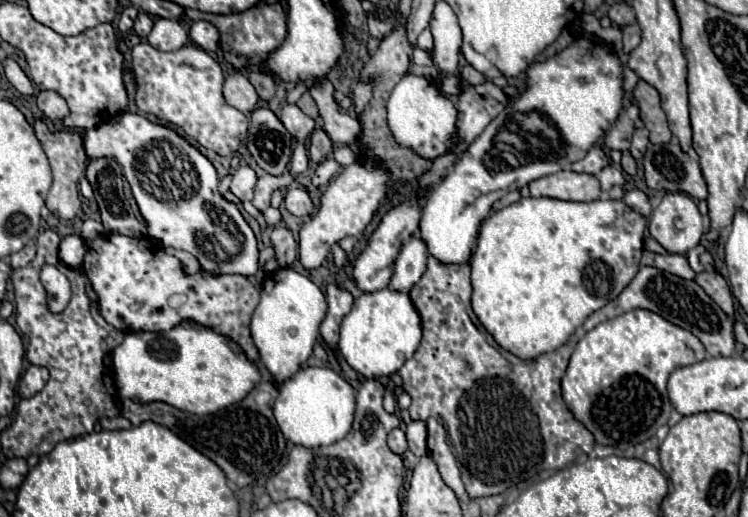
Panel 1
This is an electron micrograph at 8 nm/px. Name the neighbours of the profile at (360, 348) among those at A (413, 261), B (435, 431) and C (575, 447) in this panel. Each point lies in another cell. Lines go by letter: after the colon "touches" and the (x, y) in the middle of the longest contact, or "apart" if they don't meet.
A: touches (397, 290)
B: apart
C: touches (421, 328)

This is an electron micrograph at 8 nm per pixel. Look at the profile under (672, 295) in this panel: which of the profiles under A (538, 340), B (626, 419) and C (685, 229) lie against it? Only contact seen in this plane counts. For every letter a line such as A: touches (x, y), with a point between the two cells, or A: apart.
A: touches (611, 300)
B: touches (659, 316)
C: apart

